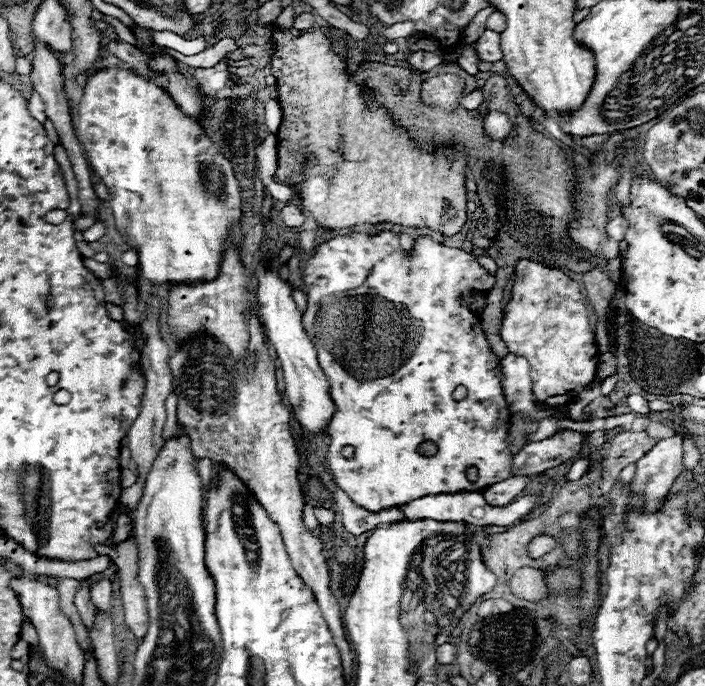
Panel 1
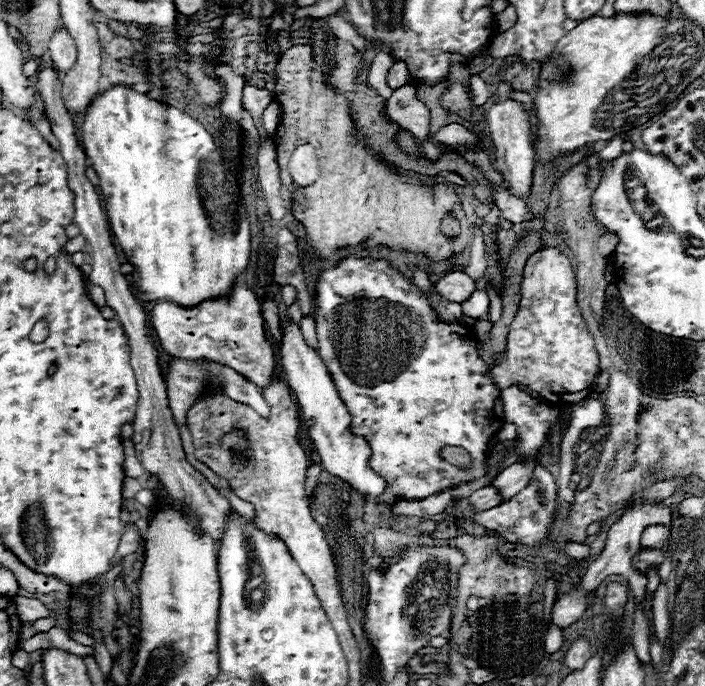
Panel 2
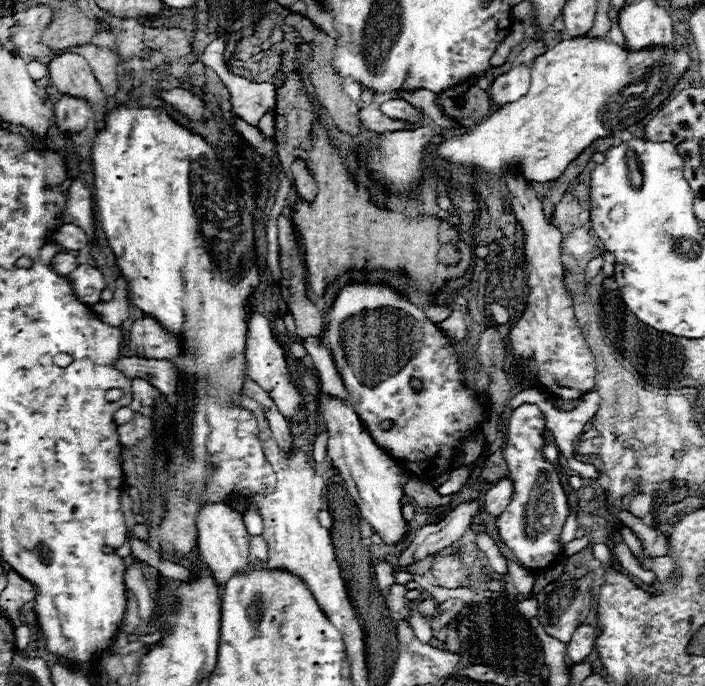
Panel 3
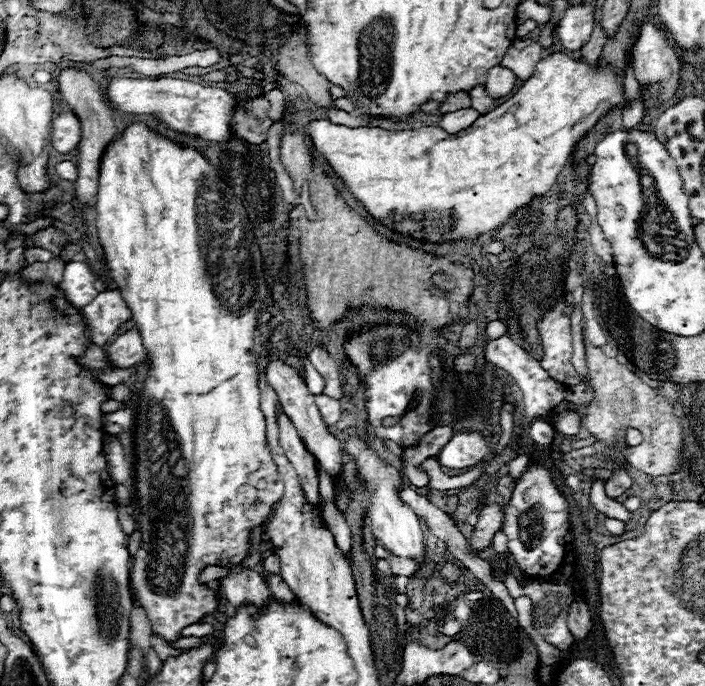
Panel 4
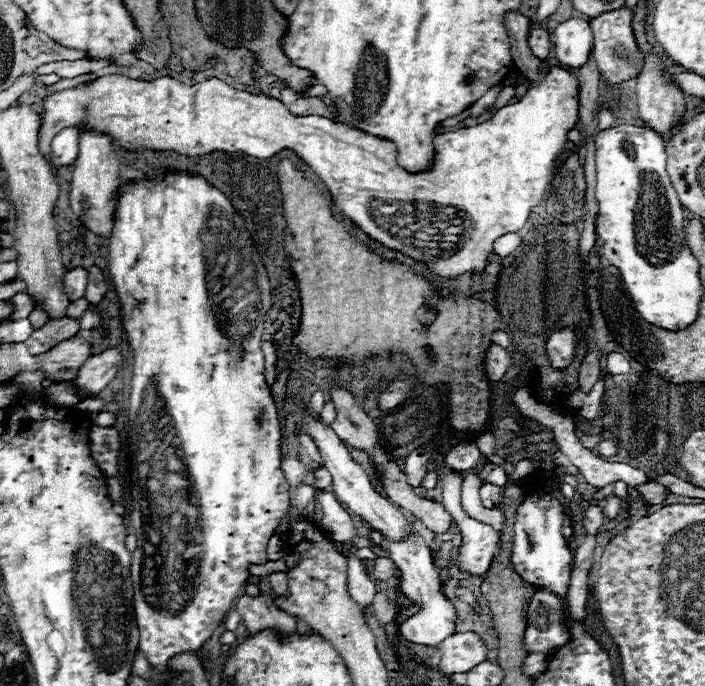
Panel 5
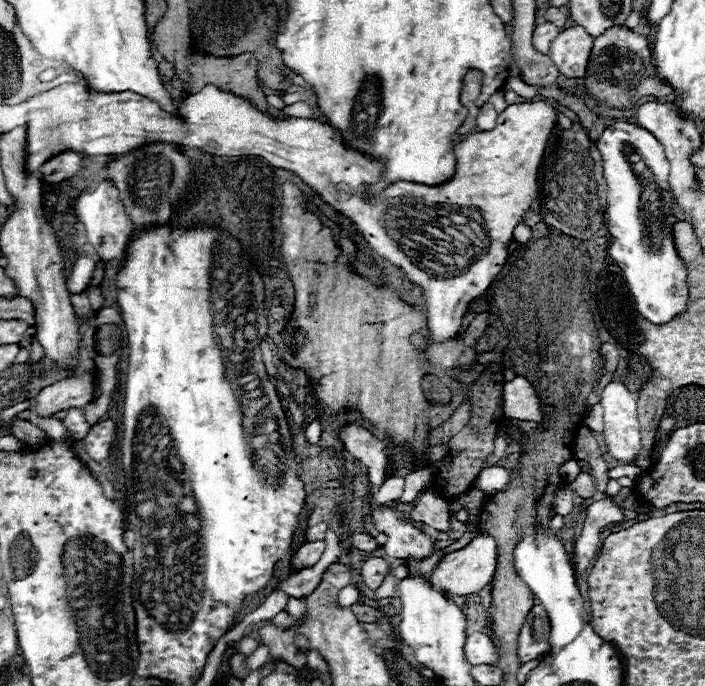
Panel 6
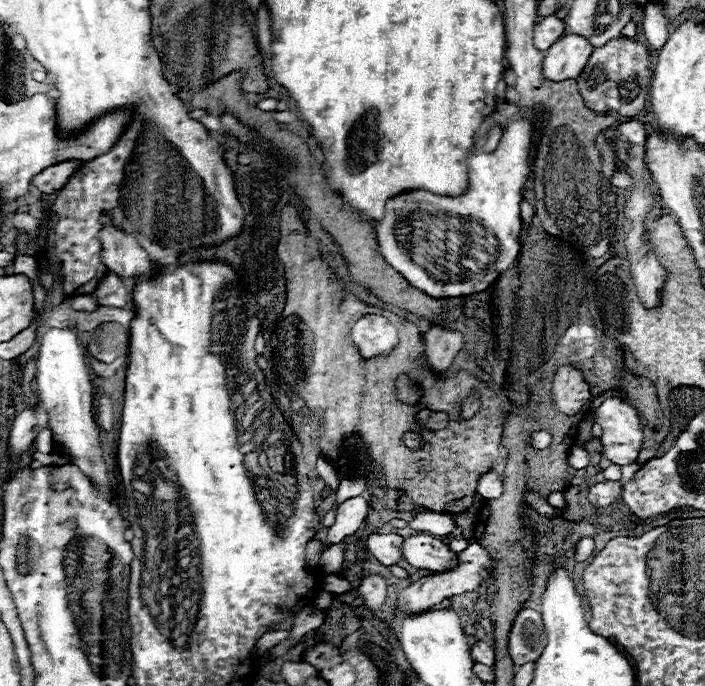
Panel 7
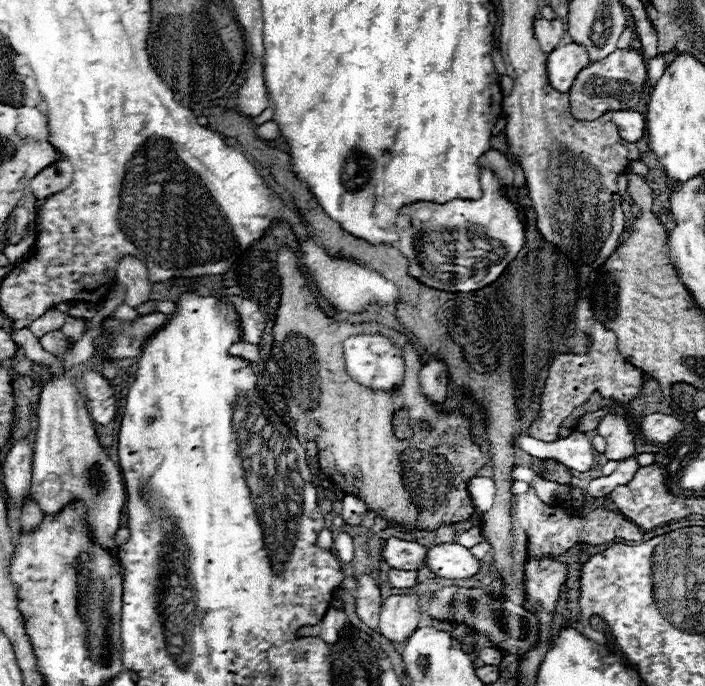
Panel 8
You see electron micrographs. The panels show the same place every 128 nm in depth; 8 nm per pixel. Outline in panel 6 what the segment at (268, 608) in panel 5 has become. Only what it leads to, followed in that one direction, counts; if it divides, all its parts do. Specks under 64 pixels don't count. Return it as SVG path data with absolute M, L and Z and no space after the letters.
M266 624L260 630L260 642L270 646L270 656L274 660L282 660L286 664L290 664L294 670L304 670L306 668L306 656L296 652L294 648L294 632L280 632L274 624Z

